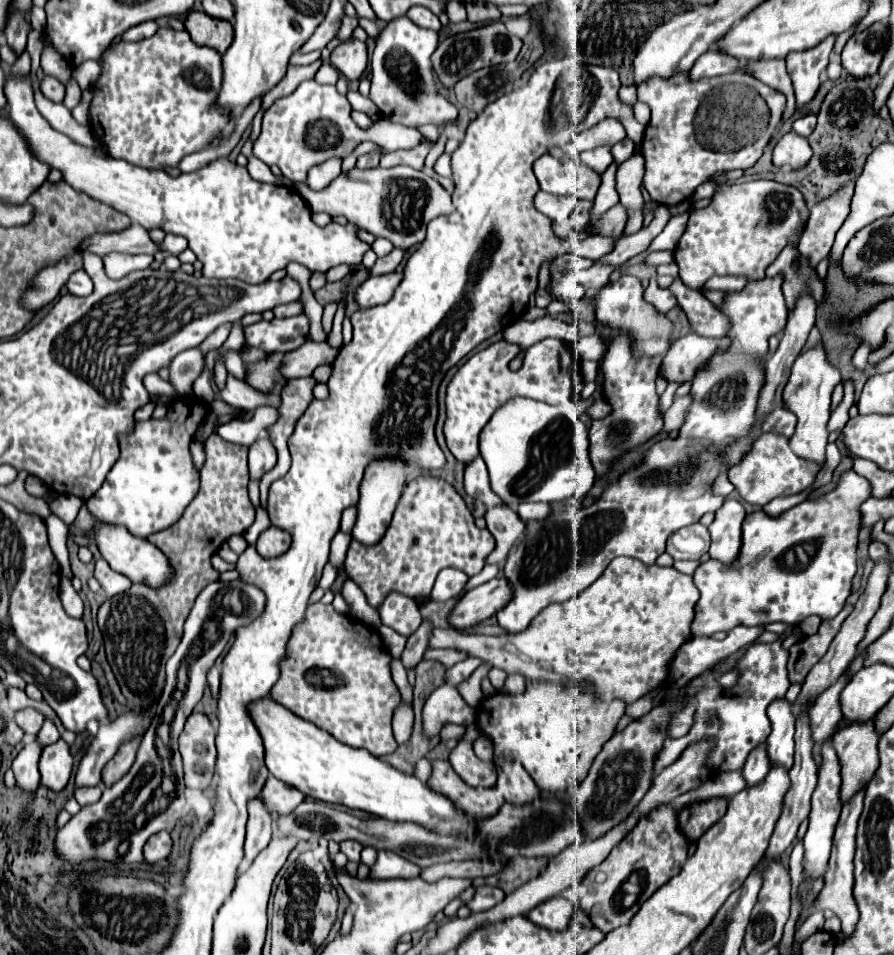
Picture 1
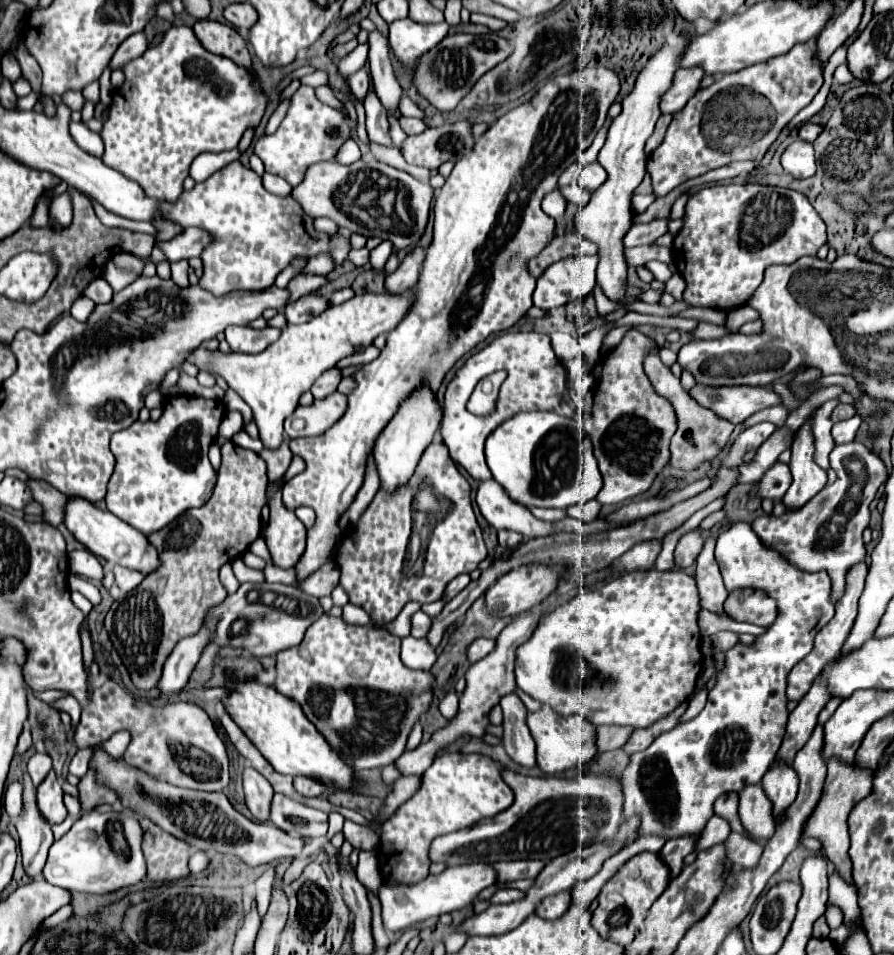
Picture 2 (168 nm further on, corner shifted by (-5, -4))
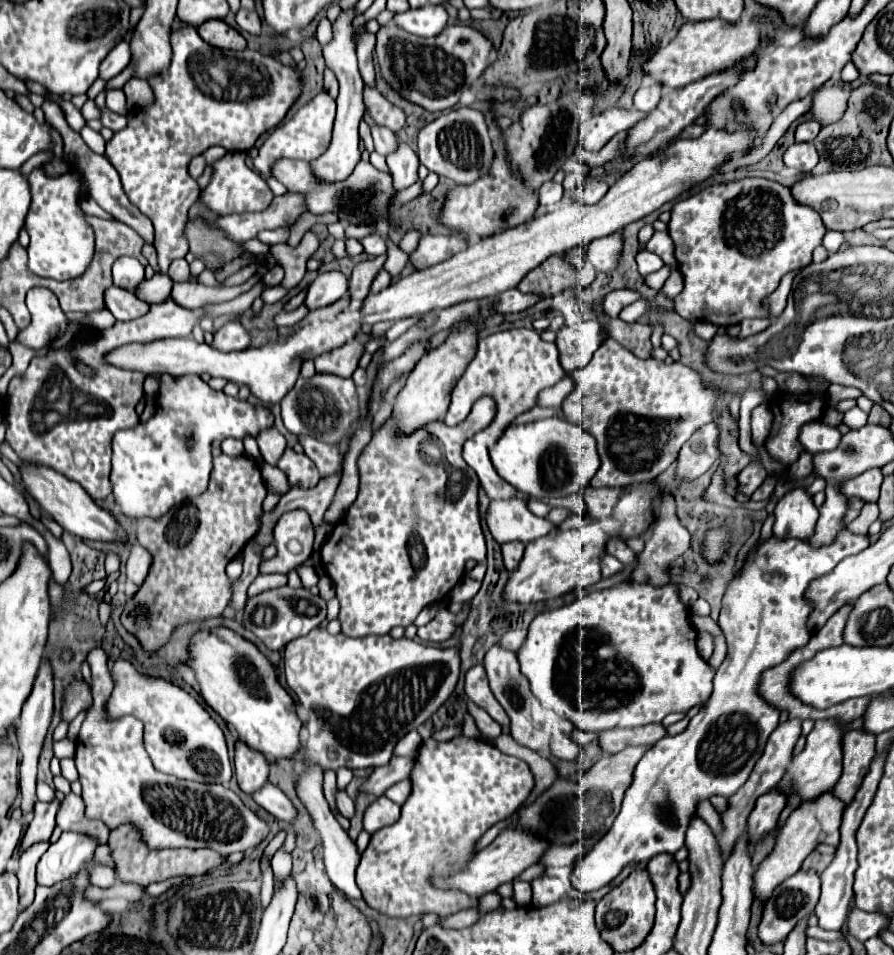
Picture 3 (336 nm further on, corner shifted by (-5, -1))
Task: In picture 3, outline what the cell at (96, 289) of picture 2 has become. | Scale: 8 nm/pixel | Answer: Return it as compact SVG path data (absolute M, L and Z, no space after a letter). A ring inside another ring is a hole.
M109 286L105 290L105 304L117 320L133 320L137 316L143 316L145 308L149 308L149 304L139 300L133 292L121 290L119 286Z

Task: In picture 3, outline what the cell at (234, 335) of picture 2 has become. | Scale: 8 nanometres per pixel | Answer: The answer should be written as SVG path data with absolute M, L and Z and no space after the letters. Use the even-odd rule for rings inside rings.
M229 322L223 328L219 328L219 332L215 334L215 340L213 340L213 346L223 352L245 350L245 348L249 348L249 344L251 344L249 332L239 322Z

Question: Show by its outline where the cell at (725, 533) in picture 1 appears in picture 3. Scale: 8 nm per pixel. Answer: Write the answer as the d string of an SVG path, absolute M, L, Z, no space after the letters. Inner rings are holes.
M841 532L841 540L837 540L837 544L831 544L829 548L813 548L797 538L779 540L771 536L765 542L759 542L751 550L751 564L745 564L735 572L735 576L731 578L723 594L719 626L725 632L729 650L713 678L713 692L681 734L661 738L637 762L633 772L633 782L625 792L623 808L613 828L591 850L587 850L575 864L571 882L581 894L589 894L607 886L629 862L649 860L661 852L675 854L685 844L685 832L691 820L697 816L699 802L709 800L715 794L729 798L747 782L753 766L757 764L757 760L765 750L769 734L777 728L779 714L781 714L773 704L769 704L759 694L761 674L787 660L791 652L795 652L797 648L803 648L811 640L813 632L809 630L809 616L813 612L813 602L805 596L811 582L829 574L843 558L859 554L867 546L869 546L867 536Z

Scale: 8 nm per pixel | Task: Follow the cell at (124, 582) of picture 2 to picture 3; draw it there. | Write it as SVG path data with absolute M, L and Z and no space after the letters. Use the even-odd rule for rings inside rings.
M133 544L131 548L131 554L127 558L127 564L125 564L125 574L127 574L127 580L135 582L137 586L141 584L141 580L147 576L149 572L149 564L151 564L151 556L149 552L145 552L145 548L141 548L139 544Z

